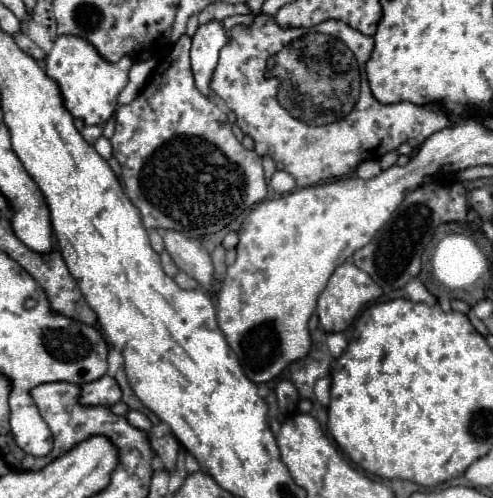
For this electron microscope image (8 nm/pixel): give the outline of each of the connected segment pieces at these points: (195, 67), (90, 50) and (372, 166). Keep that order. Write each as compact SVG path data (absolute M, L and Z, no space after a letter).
M208 22L198 28L198 32L192 36L192 72L196 80L196 88L204 96L214 96L208 88L212 72L218 62L220 48L228 42L228 32L222 28L222 22Z
M58 36L54 40L52 52L46 56L46 74L58 82L66 110L74 118L82 118L90 126L102 126L112 118L118 106L118 94L128 84L130 66L132 60L128 56L124 56L116 64L106 62L94 50L94 46L90 46L84 38L76 36Z
M368 160L368 162L362 162L358 168L356 168L356 176L360 178L372 178L380 174L380 164L374 162L374 160Z

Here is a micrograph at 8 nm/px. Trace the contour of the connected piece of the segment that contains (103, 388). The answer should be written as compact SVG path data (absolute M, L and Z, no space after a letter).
M102 376L94 382L80 386L78 402L82 406L112 406L120 402L120 398L122 398L122 392L116 380L110 376Z

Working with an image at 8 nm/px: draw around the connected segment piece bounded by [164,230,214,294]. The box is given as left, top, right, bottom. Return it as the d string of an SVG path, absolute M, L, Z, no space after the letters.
M176 230L164 232L164 244L176 266L190 278L194 278L200 284L200 288L208 294L212 290L212 274L214 274L208 250L198 240L186 238Z

